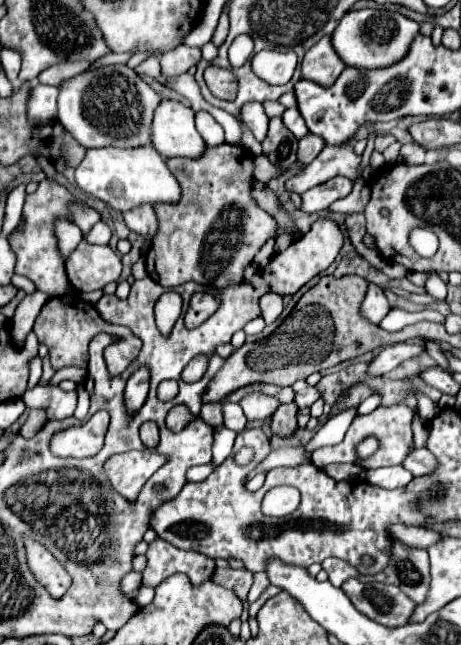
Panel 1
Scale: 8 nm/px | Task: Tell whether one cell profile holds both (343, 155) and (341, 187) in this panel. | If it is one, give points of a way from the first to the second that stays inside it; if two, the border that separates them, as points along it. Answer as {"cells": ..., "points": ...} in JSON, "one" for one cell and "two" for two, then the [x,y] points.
{"cells":"two","points":[[305,193],[309,189],[339,176],[347,177],[347,179],[354,182]]}

